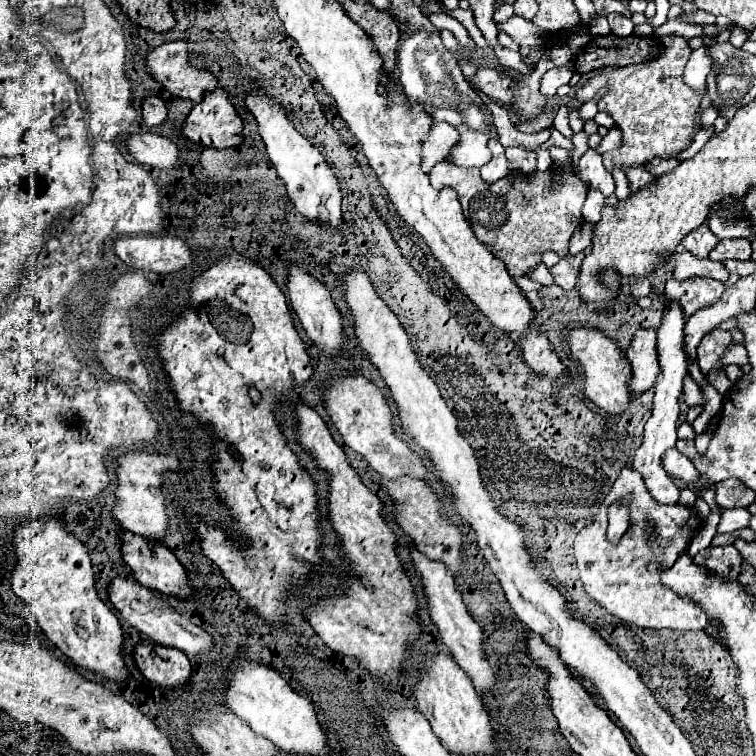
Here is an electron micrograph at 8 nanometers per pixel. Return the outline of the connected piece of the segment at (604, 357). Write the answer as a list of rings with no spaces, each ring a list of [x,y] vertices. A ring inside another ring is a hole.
[[[574,327],[568,333],[568,347],[572,359],[578,361],[584,371],[584,397],[612,415],[622,413],[622,405],[630,403],[628,381],[632,375],[630,375],[630,363],[622,357],[618,345],[600,331],[594,331],[590,327]]]

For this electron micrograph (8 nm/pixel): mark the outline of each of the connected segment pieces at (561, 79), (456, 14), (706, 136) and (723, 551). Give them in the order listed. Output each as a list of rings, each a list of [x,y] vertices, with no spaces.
[[[574,61],[562,66],[561,73],[558,69],[552,69],[552,71],[546,71],[542,77],[542,85],[540,85],[540,91],[544,95],[554,95],[558,87],[566,85],[570,82],[573,74],[575,73]]]
[[[442,5],[442,11],[443,13],[446,13],[457,19],[466,28],[470,37],[475,41],[478,47],[489,47],[488,41],[486,41],[475,24],[473,11],[471,9],[457,8],[455,10],[448,10],[445,6]]]
[[[703,127],[703,129],[701,129],[701,131],[699,131],[695,135],[692,146],[681,152],[677,158],[681,161],[692,158],[694,155],[696,155],[696,153],[698,153],[698,151],[700,151],[700,149],[702,149],[702,147],[707,143],[707,141],[712,137],[713,132],[714,127],[710,127],[708,129]]]
[[[726,545],[726,547],[708,547],[704,551],[700,551],[694,557],[694,563],[700,567],[706,567],[710,573],[726,577],[730,581],[736,581],[740,575],[740,565],[742,565],[742,557],[740,553],[734,549],[734,545]]]

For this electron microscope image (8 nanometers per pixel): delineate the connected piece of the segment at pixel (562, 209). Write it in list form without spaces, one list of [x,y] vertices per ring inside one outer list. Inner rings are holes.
[[[436,163],[430,171],[430,183],[434,189],[452,187],[458,193],[464,219],[472,223],[478,241],[490,245],[492,253],[504,261],[512,277],[524,277],[530,269],[540,265],[544,251],[568,251],[570,235],[582,223],[580,211],[588,195],[586,183],[574,173],[556,181],[550,169],[532,173],[532,179],[522,173],[512,173],[490,185],[480,177],[480,169]]]

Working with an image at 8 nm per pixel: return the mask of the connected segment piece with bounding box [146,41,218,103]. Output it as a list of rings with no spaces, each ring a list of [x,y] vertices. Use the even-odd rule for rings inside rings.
[[[170,41],[170,43],[164,43],[160,47],[154,47],[146,53],[146,71],[148,75],[160,83],[168,93],[172,93],[174,97],[180,97],[180,99],[190,99],[194,103],[198,103],[202,99],[202,95],[206,91],[214,91],[218,81],[212,73],[206,73],[206,71],[200,71],[200,69],[194,69],[190,65],[190,57],[188,57],[188,47],[190,43],[188,41]]]

